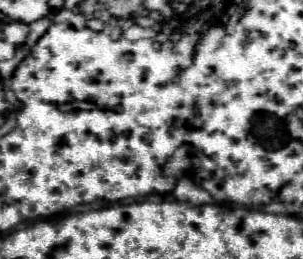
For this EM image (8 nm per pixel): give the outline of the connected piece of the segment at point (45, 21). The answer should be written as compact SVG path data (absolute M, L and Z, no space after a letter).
M45 17L39 19L29 25L30 33L26 41L26 46L31 49L35 44L36 41L48 30L52 21Z

